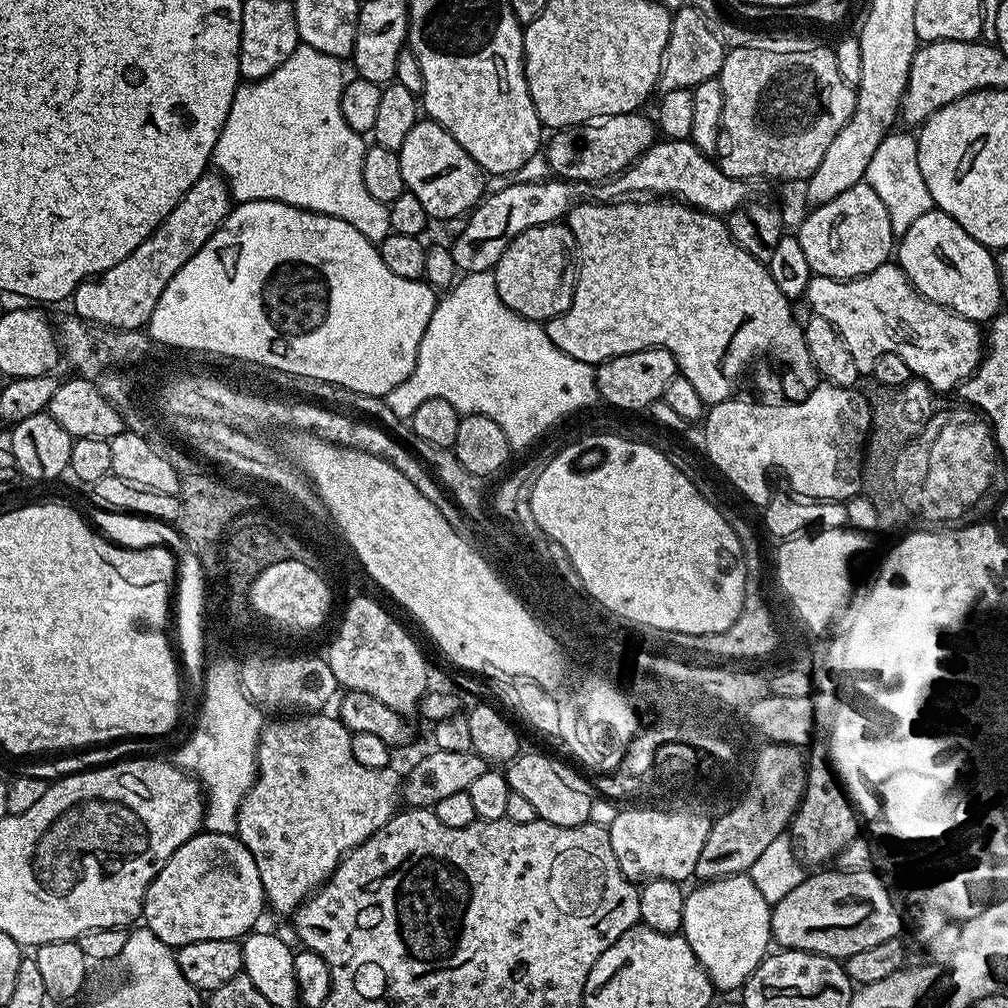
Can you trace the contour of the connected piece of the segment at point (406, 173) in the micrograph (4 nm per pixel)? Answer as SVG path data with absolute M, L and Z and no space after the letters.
M427 118L417 120L410 134L406 134L406 142L402 142L399 154L405 189L412 192L414 198L418 198L418 202L422 202L426 214L433 221L452 220L455 216L463 217L471 213L485 195L486 174L484 171L474 162L474 158L470 158L470 154L466 154L466 150L462 150L462 146L458 146L458 142L454 142L450 133L440 124L435 124L433 120Z

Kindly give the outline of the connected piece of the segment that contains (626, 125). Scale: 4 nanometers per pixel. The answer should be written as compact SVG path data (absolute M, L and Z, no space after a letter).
M640 112L606 116L574 128L553 131L546 140L548 167L559 179L569 182L607 182L619 176L641 156L651 144L657 143L658 129Z

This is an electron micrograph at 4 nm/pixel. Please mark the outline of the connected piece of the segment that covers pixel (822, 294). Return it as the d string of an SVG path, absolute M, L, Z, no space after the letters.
M896 262L853 280L813 275L806 299L815 315L836 327L860 374L872 373L878 354L893 352L910 366L913 377L924 380L933 393L940 394L959 389L975 372L986 348L986 336L977 321L927 300Z

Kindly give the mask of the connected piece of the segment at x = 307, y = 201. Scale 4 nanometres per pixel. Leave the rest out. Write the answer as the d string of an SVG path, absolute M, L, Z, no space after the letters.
M301 44L294 50L294 54L290 54L290 58L286 58L286 62L282 62L282 66L278 66L278 70L274 70L266 78L241 83L234 94L230 114L222 126L222 134L218 134L218 142L212 151L211 163L214 165L215 171L227 182L233 201L273 200L295 208L308 208L312 212L324 212L328 216L342 218L342 222L350 222L350 226L354 226L354 230L358 230L358 234L365 236L371 244L379 246L382 238L386 238L393 232L390 226L390 214L388 205L378 202L378 198L373 198L370 190L366 190L366 182L362 182L362 162L364 161L366 141L361 133L350 130L350 126L346 126L346 118L342 118L342 90L346 83L346 75L344 76L344 68L340 64L343 63L337 57L322 54L322 50L314 50L309 44Z

